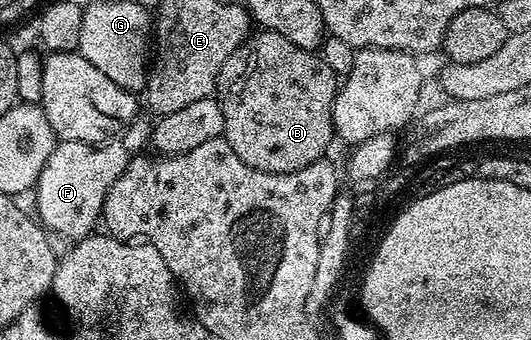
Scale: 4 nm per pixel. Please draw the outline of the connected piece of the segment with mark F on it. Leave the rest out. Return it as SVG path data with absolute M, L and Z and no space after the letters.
M137 119L119 134L115 139L109 139L99 145L87 145L81 141L60 141L56 150L50 155L46 167L42 167L42 175L36 180L34 186L37 193L37 214L39 224L45 230L57 233L60 237L72 237L79 239L87 237L93 232L92 229L101 220L104 212L104 200L118 175L126 171L126 167L132 162L133 157L141 152L143 145L147 146L150 141L150 125L143 119Z

